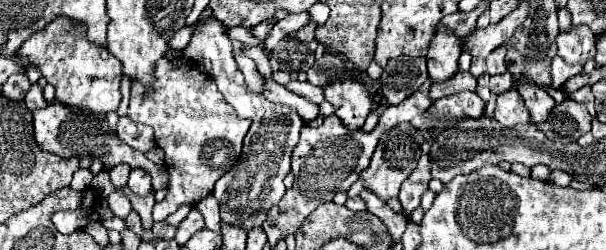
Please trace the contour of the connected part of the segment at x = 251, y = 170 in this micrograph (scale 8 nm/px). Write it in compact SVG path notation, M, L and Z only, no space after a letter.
M215 17L205 19L203 23L195 23L195 33L189 47L185 49L185 57L193 61L199 61L199 57L209 57L209 61L213 63L211 77L215 79L223 97L235 107L237 115L249 115L253 119L251 129L243 141L241 161L219 179L219 183L213 189L213 197L219 201L221 219L225 223L243 227L245 231L259 227L267 219L269 209L275 203L279 203L279 199L285 195L283 179L291 171L291 151L299 143L303 119L297 115L293 107L269 103L263 95L247 87L245 77L233 59L231 41L223 33L223 25Z

